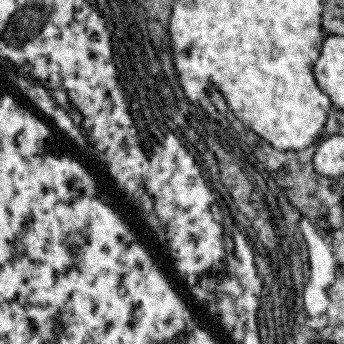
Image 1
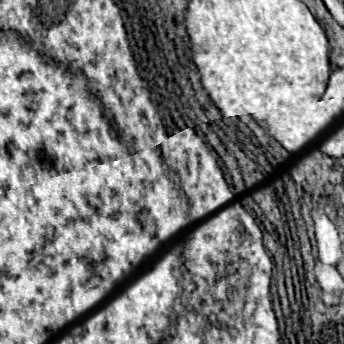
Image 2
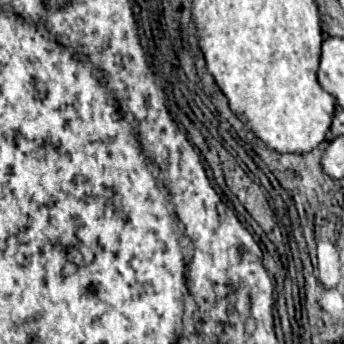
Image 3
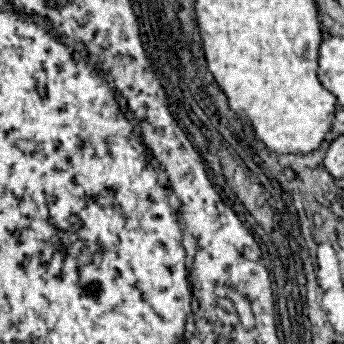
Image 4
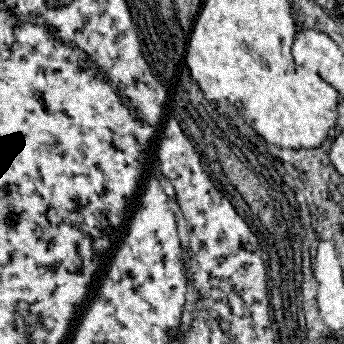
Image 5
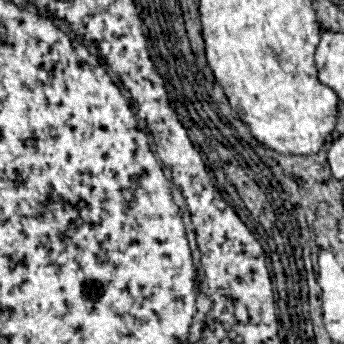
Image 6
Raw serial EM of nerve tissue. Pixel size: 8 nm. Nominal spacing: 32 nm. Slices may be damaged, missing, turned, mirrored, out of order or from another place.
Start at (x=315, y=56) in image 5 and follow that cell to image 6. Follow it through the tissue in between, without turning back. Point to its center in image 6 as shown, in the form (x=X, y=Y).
(x=342, y=66)

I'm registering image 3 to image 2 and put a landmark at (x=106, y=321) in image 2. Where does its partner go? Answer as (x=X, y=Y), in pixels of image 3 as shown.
(x=105, y=340)

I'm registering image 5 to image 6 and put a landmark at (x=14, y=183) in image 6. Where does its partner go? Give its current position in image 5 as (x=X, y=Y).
(x=41, y=188)

